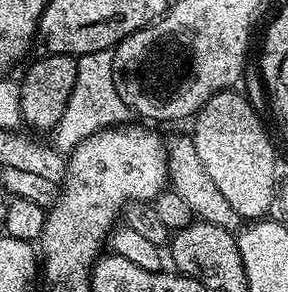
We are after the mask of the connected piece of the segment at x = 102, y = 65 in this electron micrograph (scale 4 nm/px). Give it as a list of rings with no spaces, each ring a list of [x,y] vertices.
[[[112,50],[83,54],[77,59],[75,84],[70,100],[63,110],[62,120],[54,127],[54,146],[61,152],[70,152],[82,140],[94,136],[98,131],[127,123],[131,114],[114,86]]]

